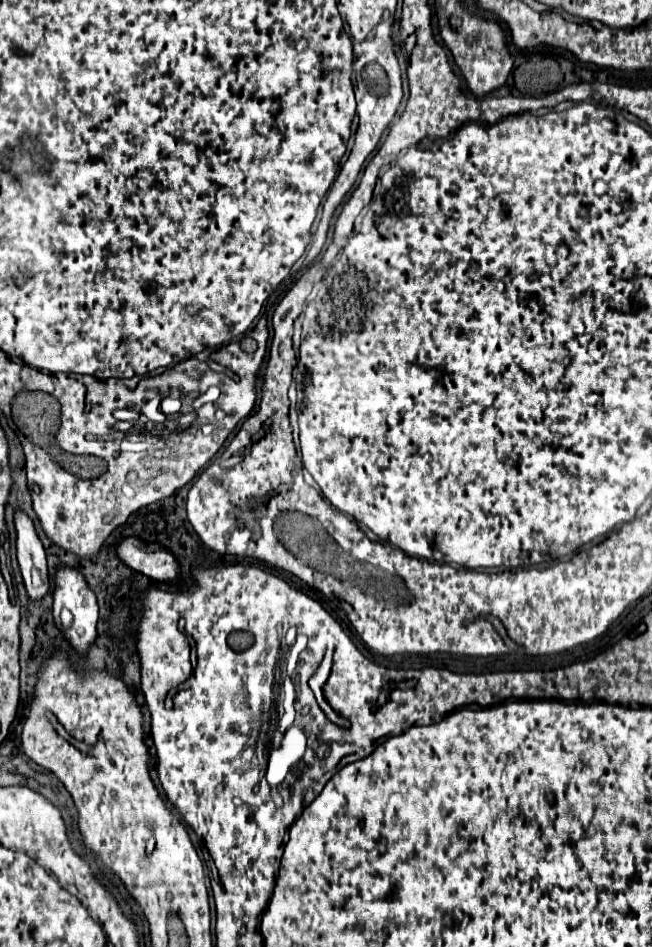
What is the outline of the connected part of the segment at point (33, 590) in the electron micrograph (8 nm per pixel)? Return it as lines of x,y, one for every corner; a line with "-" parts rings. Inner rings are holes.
15,511
15,529
17,529
17,561
25,579
27,593
31,599
43,599
45,593
49,591
45,549
27,513

